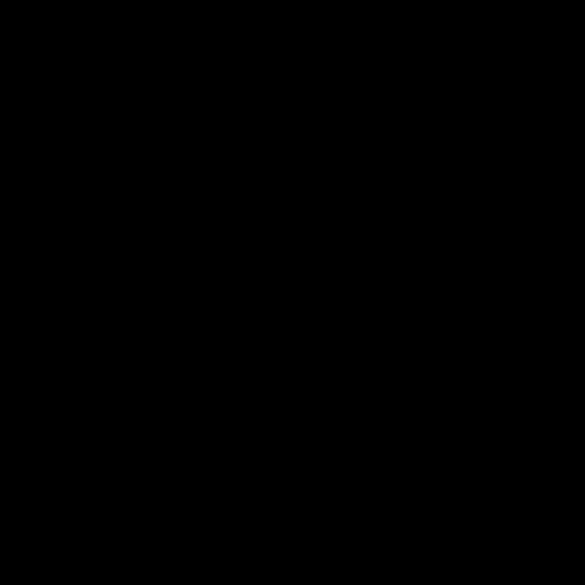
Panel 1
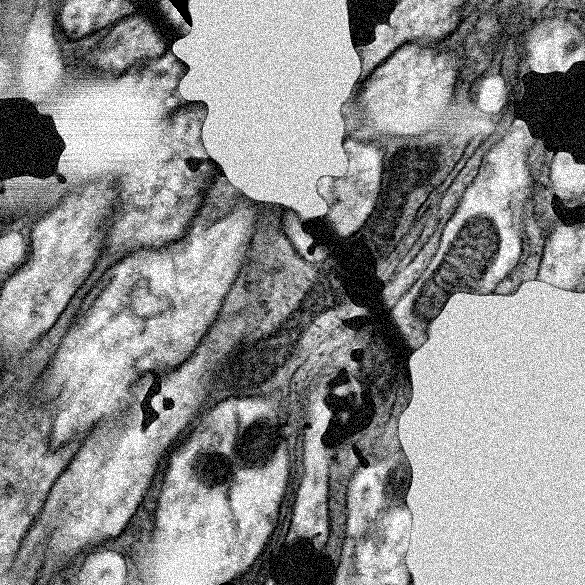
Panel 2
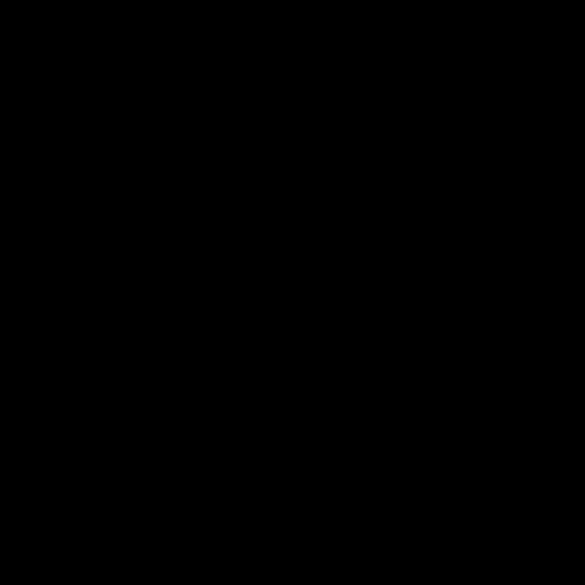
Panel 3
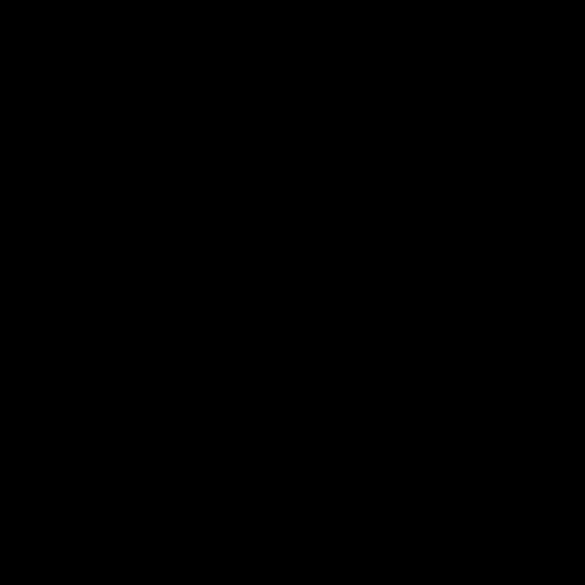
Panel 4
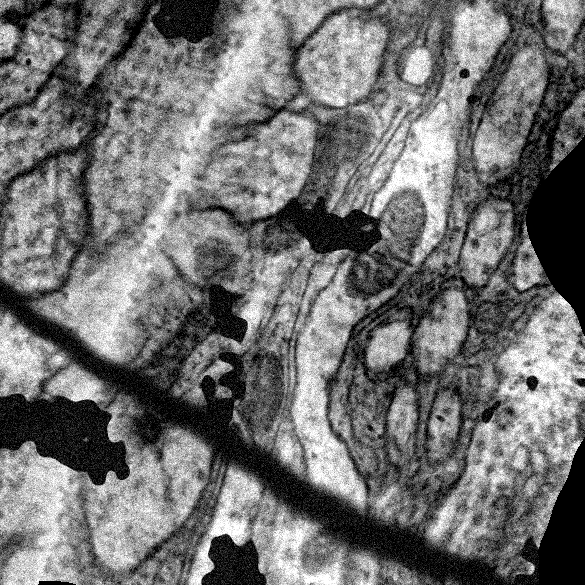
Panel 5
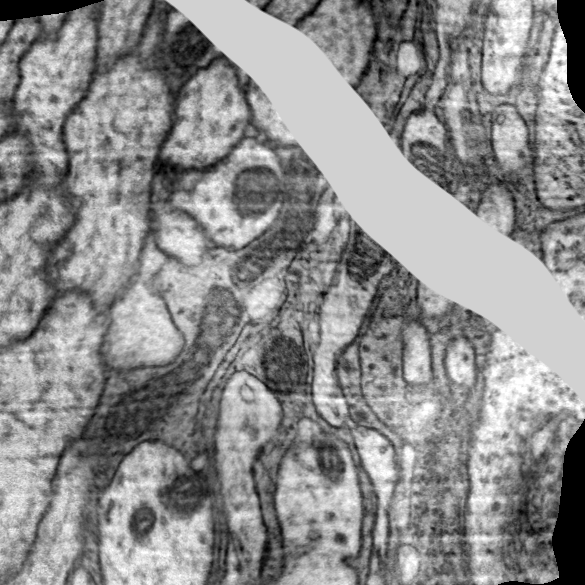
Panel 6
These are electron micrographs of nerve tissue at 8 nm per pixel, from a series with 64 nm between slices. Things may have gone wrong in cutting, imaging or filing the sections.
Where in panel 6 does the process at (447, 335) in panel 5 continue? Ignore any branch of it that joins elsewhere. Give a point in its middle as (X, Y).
(495, 214)

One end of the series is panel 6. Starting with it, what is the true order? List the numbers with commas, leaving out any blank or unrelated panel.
6, 2, 5

